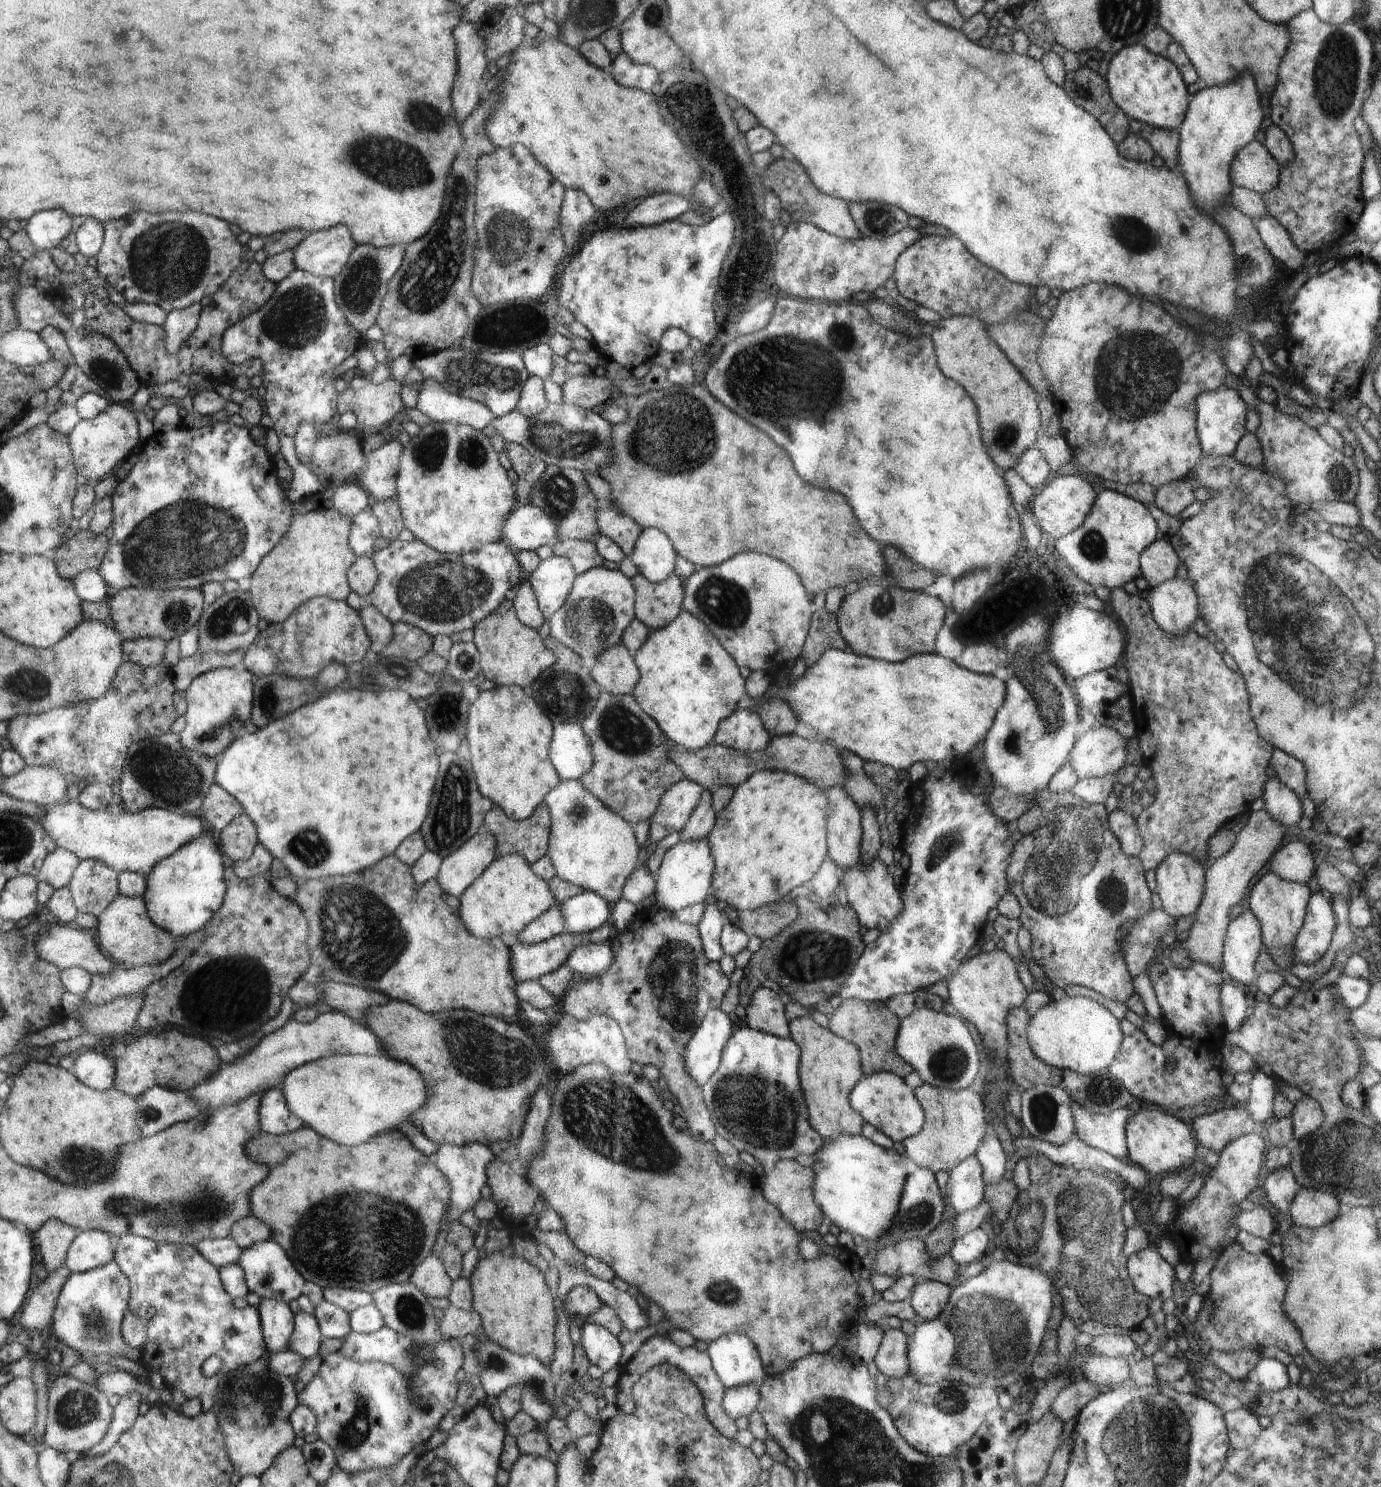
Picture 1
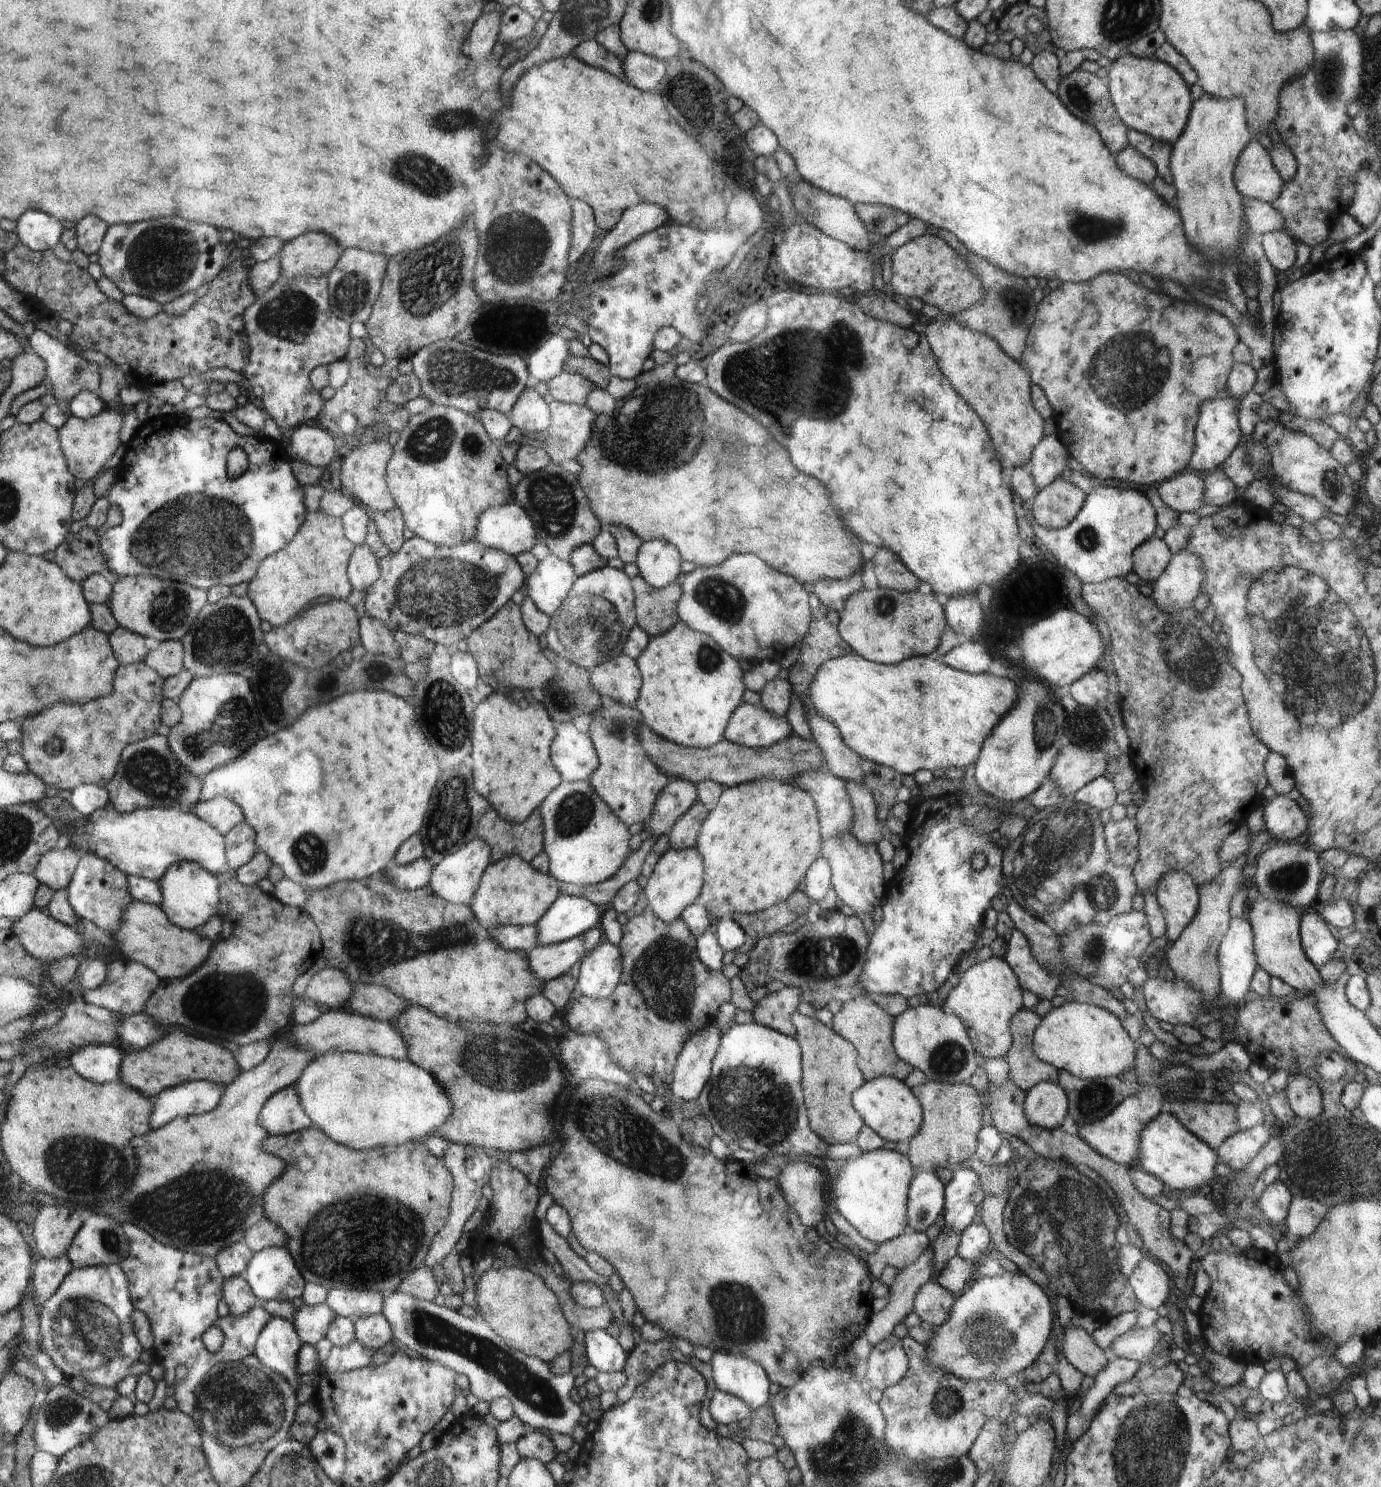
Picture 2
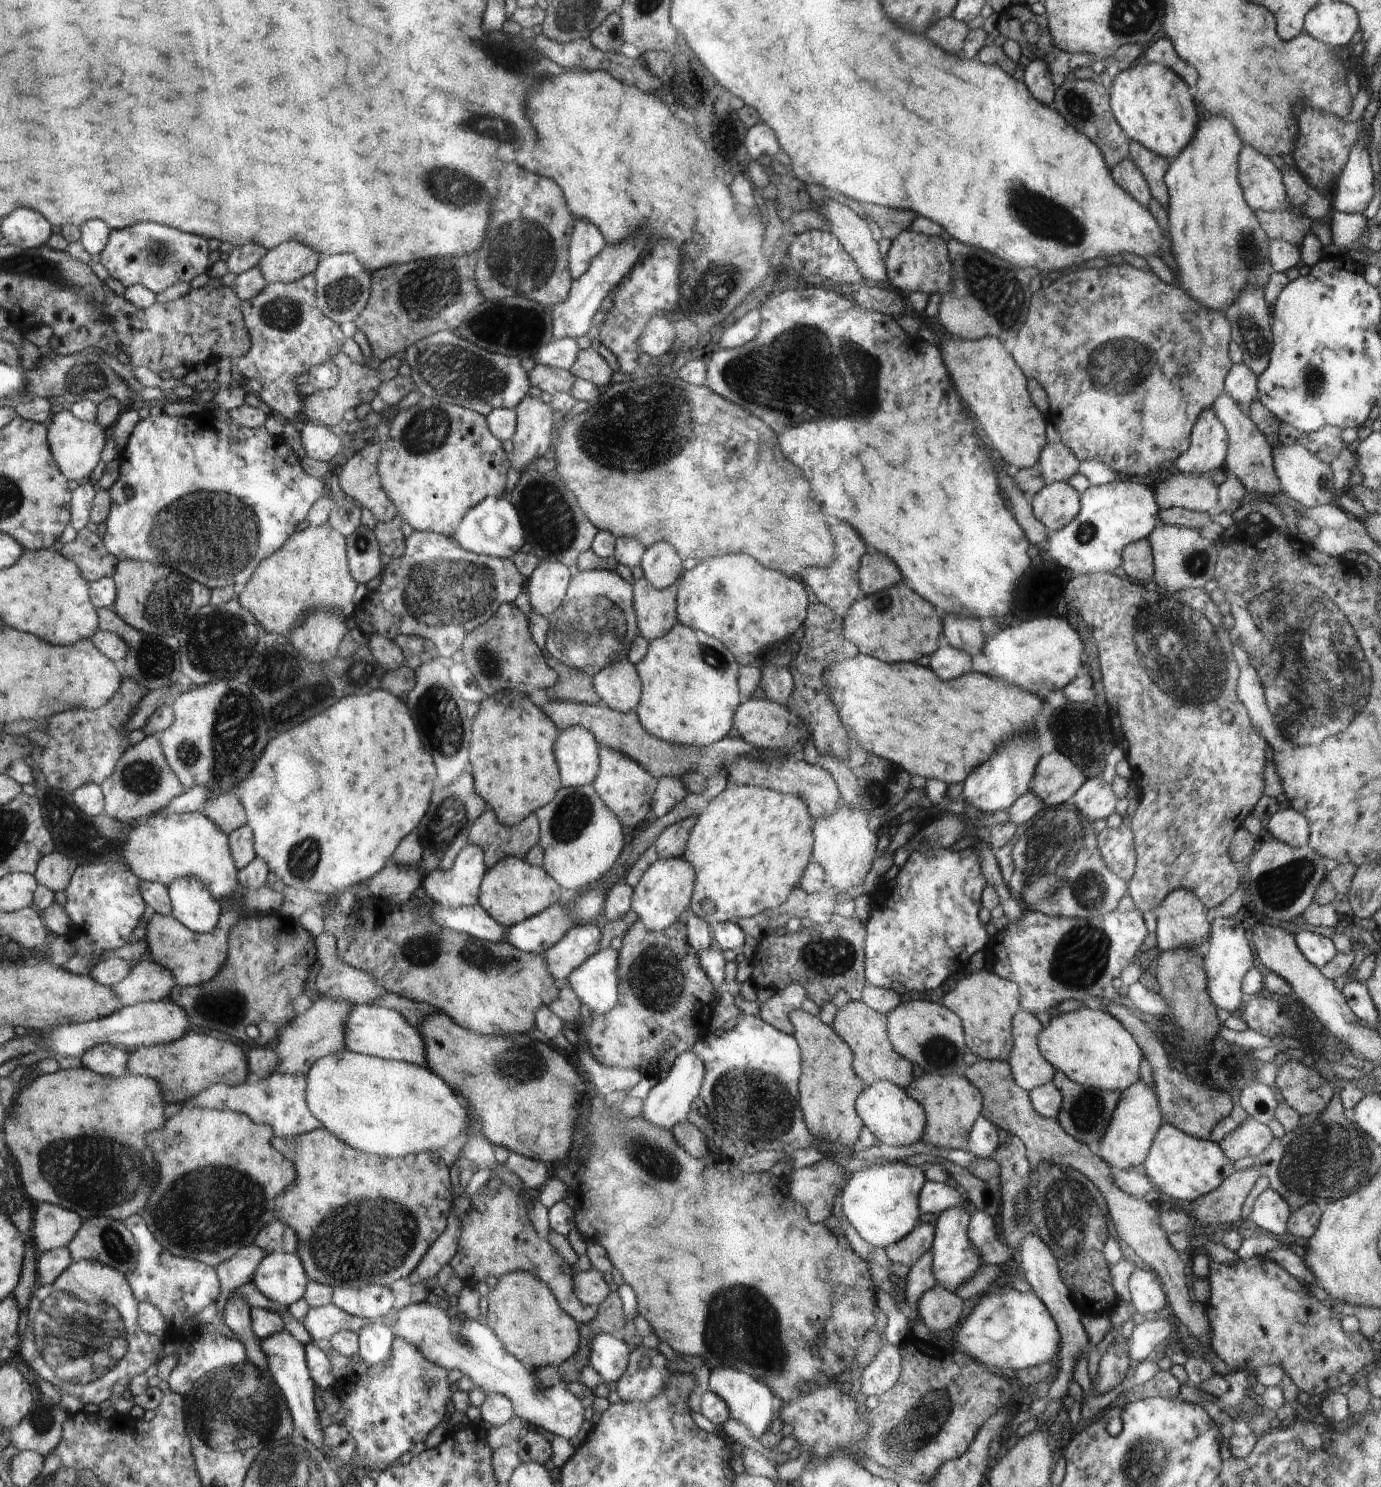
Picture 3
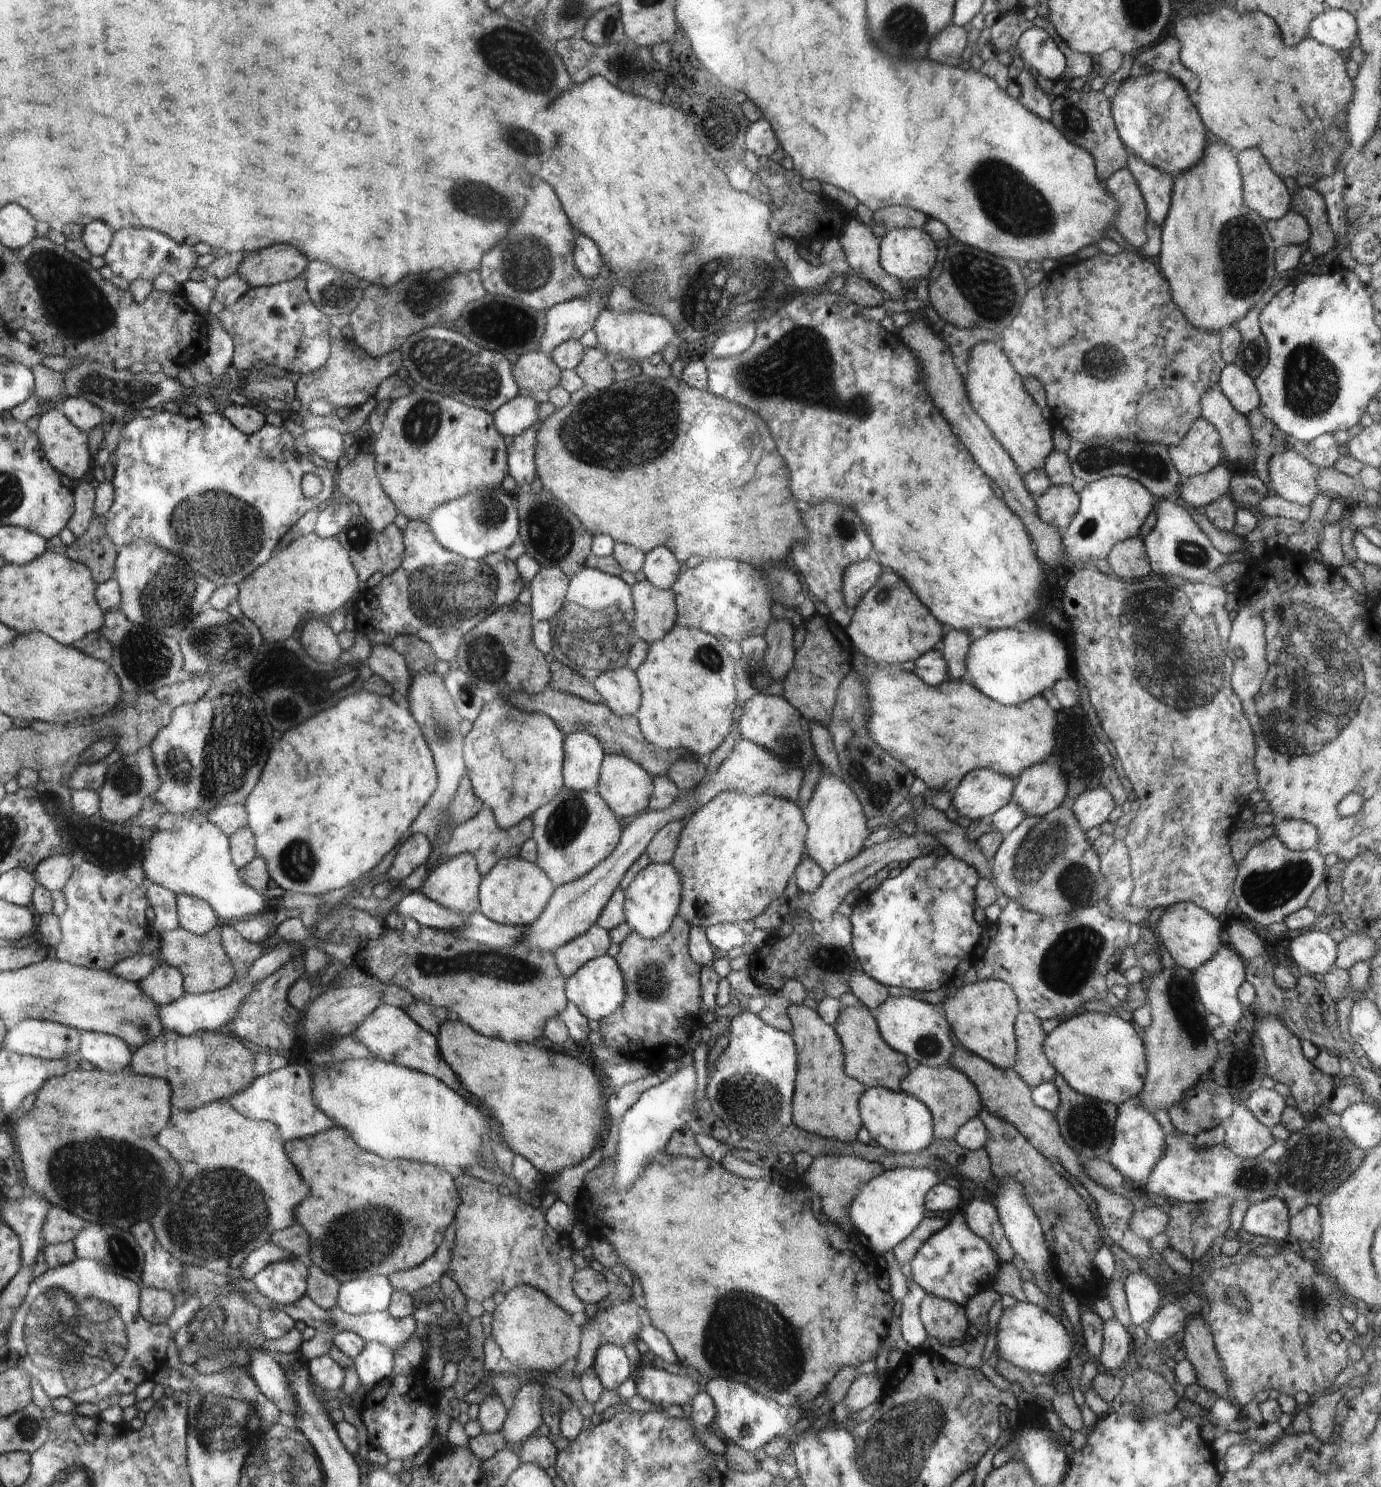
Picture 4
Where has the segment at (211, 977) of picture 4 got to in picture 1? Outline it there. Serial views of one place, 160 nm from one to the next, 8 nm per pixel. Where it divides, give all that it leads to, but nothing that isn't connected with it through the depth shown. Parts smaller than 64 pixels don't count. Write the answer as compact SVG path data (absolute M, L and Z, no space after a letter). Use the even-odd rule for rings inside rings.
M122 894L97 916L98 926L93 932L102 949L116 964L137 966L144 963L164 962L176 951L179 940L161 929L148 916L147 903L142 898L127 897Z

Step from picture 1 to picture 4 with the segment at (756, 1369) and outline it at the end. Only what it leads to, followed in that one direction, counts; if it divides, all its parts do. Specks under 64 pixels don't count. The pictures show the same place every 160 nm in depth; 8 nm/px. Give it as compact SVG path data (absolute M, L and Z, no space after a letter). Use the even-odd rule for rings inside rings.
M712 1378L703 1384L705 1390L714 1402L716 1408L716 1424L725 1436L725 1441L738 1446L746 1452L754 1453L760 1447L772 1442L776 1436L784 1436L788 1430L786 1418L780 1412L780 1406L770 1398L764 1398L751 1390L747 1385L730 1378Z

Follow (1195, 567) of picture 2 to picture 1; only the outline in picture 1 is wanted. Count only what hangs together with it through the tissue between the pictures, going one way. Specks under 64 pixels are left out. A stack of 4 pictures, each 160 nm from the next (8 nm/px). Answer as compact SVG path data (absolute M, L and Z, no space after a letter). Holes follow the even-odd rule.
M1172 578L1169 581L1149 589L1146 594L1156 624L1170 636L1184 636L1185 632L1194 630L1194 621L1199 617L1197 594L1186 579Z

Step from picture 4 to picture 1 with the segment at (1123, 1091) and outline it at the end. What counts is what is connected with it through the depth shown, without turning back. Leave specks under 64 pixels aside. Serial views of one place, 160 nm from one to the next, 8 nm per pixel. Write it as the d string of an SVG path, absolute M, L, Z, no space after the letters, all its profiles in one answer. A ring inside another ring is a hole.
M1068 995L1061 1000L1051 999L1050 1002L1037 1010L1036 1014L1030 1019L1027 1039L1032 1052L1042 1062L1063 1070L1073 1070L1079 1075L1094 1075L1106 1070L1116 1058L1123 1034L1119 1020L1102 1003L1099 1004L1093 997Z

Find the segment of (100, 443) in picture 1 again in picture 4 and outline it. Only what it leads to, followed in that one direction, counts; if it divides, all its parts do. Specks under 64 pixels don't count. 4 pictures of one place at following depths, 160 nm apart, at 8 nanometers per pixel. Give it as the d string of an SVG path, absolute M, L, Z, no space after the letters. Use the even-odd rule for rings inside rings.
M59 407L41 416L38 432L50 464L72 481L80 482L90 468L88 433L74 426Z

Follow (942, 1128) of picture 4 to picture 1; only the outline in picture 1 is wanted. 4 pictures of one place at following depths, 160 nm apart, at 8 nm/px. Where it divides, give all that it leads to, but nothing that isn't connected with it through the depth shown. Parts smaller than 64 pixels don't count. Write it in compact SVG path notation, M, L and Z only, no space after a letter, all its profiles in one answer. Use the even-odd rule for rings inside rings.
M924 1083L916 1088L916 1096L920 1096L920 1104L926 1112L926 1122L918 1135L904 1140L905 1154L911 1166L932 1169L932 1172L948 1173L968 1156L976 1156L979 1144L991 1132L982 1100L974 1089L941 1089Z

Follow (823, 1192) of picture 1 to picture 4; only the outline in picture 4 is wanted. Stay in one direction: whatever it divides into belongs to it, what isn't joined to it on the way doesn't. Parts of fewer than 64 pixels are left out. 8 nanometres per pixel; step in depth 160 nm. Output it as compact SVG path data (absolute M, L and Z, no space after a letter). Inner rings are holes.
M926 1168L884 1170L860 1191L855 1202L852 1203L849 1220L852 1221L855 1232L872 1244L877 1257L884 1256L885 1253L893 1251L919 1227L920 1220L924 1218L924 1196L928 1196L938 1182L942 1182L940 1176Z

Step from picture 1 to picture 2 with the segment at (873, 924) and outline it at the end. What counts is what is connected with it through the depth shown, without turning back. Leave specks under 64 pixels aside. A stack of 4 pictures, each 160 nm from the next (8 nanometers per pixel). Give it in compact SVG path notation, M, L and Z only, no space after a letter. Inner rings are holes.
M850 836L839 842L838 839L823 840L822 857L831 864L831 886L843 904L850 906L855 915L864 918L874 910L874 904L884 894L884 870L882 858L874 844L861 845Z

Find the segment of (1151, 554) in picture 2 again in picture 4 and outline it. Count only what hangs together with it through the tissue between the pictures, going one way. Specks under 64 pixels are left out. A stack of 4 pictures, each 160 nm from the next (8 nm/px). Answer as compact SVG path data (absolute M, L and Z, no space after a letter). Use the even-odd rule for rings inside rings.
M1140 537L1124 539L1114 544L1106 560L1120 579L1144 580L1152 574L1145 544Z

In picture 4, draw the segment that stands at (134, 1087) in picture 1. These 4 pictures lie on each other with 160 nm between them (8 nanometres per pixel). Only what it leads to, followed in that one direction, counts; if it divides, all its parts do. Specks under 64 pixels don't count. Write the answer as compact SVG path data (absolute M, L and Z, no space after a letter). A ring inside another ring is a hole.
M198 1030L192 1036L182 1036L178 1032L165 1031L153 1040L152 1043L144 1044L136 1050L136 1058L132 1060L132 1070L140 1072L144 1076L160 1076L176 1088L176 1108L192 1112L194 1106L200 1108L206 1102L220 1100L224 1103L232 1096L246 1091L256 1080L254 1070L254 1054L246 1050L246 1046L234 1035L226 1036L220 1032Z

